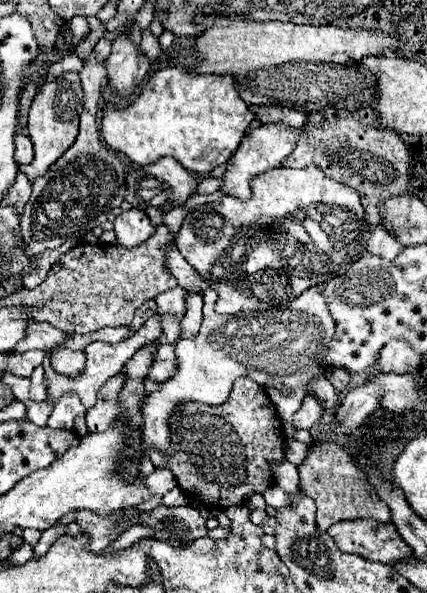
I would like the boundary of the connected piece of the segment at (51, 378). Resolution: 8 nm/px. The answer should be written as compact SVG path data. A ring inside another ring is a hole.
M160 313L152 315L152 319L150 319L146 325L142 325L132 337L128 337L128 339L116 343L116 345L102 343L102 341L90 343L88 347L84 347L84 353L86 353L86 367L84 367L84 371L82 371L80 375L74 375L74 377L60 375L58 371L54 371L52 365L50 365L50 356L54 351L46 349L46 357L44 358L42 366L44 368L44 385L46 385L48 397L56 403L64 393L76 393L76 395L80 397L82 403L86 405L86 409L94 407L98 401L98 391L102 389L102 385L104 385L110 377L118 375L118 373L124 369L124 365L134 357L134 353L136 353L138 349L142 349L144 345L150 345L150 343L158 341L158 339L164 335L164 331L162 331L162 321L164 321L164 315L160 315Z

